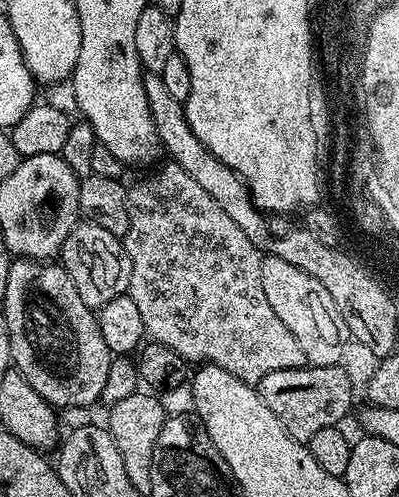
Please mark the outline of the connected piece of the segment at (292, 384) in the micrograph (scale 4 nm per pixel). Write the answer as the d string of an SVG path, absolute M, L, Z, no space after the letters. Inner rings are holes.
M302 366L299 370L268 372L257 382L258 395L272 408L272 416L284 424L288 436L298 442L309 443L320 428L332 428L341 423L341 418L350 410L356 389L348 380L344 368L336 366Z

